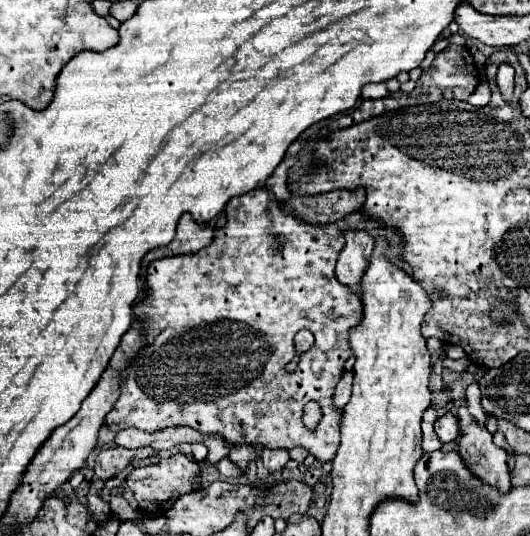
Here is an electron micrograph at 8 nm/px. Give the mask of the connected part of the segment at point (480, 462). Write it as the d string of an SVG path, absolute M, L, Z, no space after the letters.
M465 406L459 408L459 424L463 436L459 438L459 454L469 472L485 484L497 488L501 494L511 490L511 470L507 466L507 452L493 444L485 426L471 420Z

